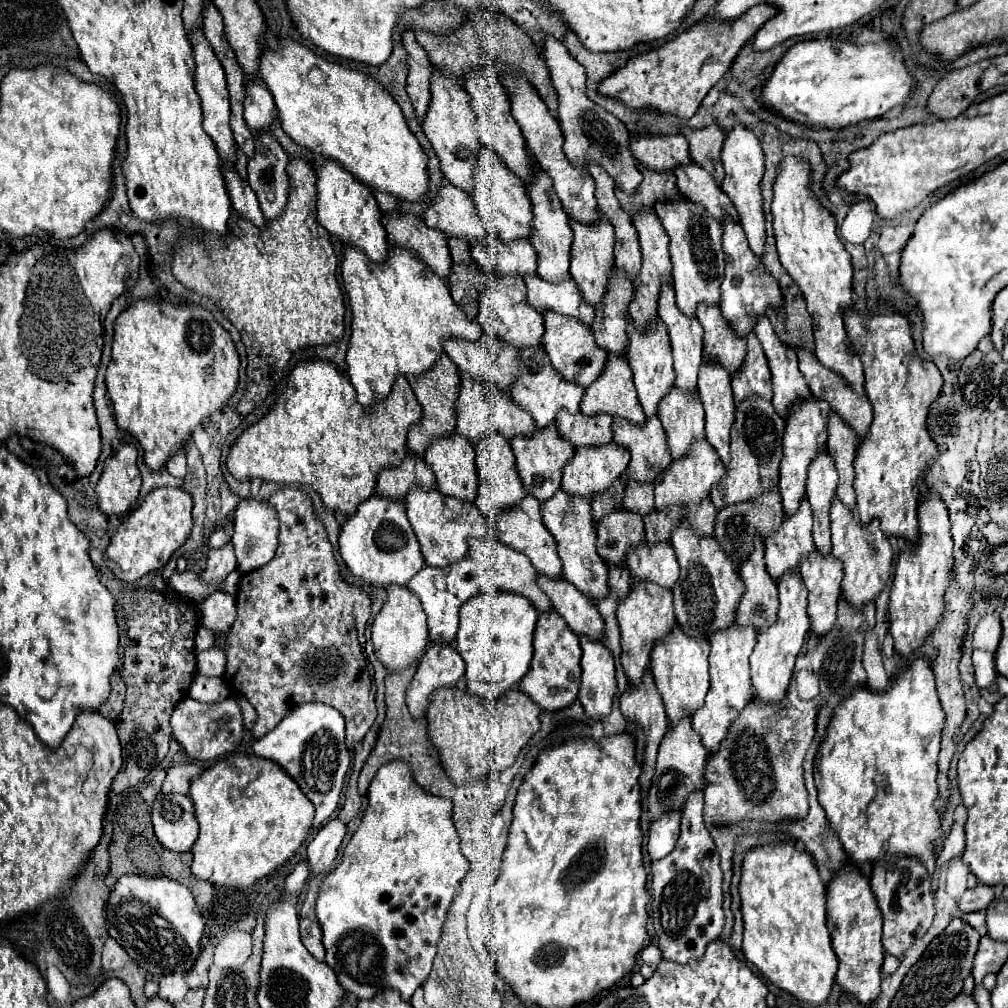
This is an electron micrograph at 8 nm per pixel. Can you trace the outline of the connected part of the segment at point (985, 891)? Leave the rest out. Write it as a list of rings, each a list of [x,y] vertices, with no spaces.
[[[976,885],[974,889],[968,889],[962,899],[960,899],[960,909],[964,913],[974,913],[974,911],[984,911],[988,909],[988,903],[992,903],[996,899],[996,891],[994,887],[986,887],[986,885]]]

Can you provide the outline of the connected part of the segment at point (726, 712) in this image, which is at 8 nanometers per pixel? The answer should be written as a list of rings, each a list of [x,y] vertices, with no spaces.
[[[734,623],[730,629],[722,631],[722,633],[714,633],[710,637],[710,691],[706,695],[704,707],[696,711],[696,715],[692,717],[692,729],[700,735],[700,741],[704,743],[706,751],[712,755],[716,753],[716,749],[720,749],[720,741],[724,741],[726,733],[728,733],[728,725],[732,725],[732,719],[736,719],[744,705],[748,705],[748,701],[752,699],[752,683],[750,683],[750,667],[748,667],[748,659],[752,655],[756,643],[756,631],[752,627],[744,627],[738,629],[738,625]]]

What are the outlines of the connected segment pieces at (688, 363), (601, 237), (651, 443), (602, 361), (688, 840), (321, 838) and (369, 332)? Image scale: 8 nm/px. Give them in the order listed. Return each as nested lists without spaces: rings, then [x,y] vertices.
[[[666,285],[664,291],[660,293],[660,305],[658,305],[658,317],[664,321],[668,333],[670,333],[670,341],[672,341],[672,355],[674,355],[674,371],[676,371],[676,381],[674,385],[690,395],[696,395],[696,381],[698,381],[698,369],[702,363],[702,327],[698,323],[698,319],[690,319],[686,315],[682,315],[676,307],[676,299],[674,299],[674,289],[672,285]]]
[[[600,215],[600,221],[594,225],[582,225],[578,221],[572,221],[572,231],[574,231],[574,243],[572,243],[572,261],[570,261],[570,275],[576,281],[580,289],[580,297],[592,305],[598,307],[606,295],[608,283],[612,279],[612,269],[614,269],[614,229],[606,221],[604,215]]]
[[[658,417],[646,421],[644,427],[634,427],[624,419],[616,419],[612,429],[614,443],[630,453],[630,463],[626,469],[626,477],[630,481],[654,483],[656,477],[668,469],[668,463],[672,463]]]
[[[544,313],[544,349],[554,365],[554,369],[566,379],[572,381],[576,385],[580,385],[582,389],[588,389],[590,383],[594,383],[600,373],[606,367],[608,361],[608,353],[604,353],[602,349],[598,349],[592,333],[588,329],[584,329],[584,325],[576,319],[568,319],[556,313]]]
[[[702,793],[688,797],[680,837],[674,851],[662,861],[652,863],[652,921],[658,935],[662,959],[686,965],[690,959],[700,959],[706,947],[716,941],[724,927],[722,911],[722,871],[718,865],[718,851],[710,831],[702,819]]]
[[[340,819],[328,821],[318,835],[308,845],[308,865],[310,865],[310,877],[326,875],[336,859],[336,851],[346,835],[346,827]]]
[[[348,247],[344,249],[342,277],[352,309],[346,373],[364,409],[372,407],[376,399],[388,397],[400,375],[410,379],[428,373],[444,353],[446,339],[474,343],[482,337],[482,327],[466,319],[464,311],[456,307],[448,285],[418,261],[418,257],[412,257],[410,251],[390,247],[388,261],[374,265],[362,251]]]

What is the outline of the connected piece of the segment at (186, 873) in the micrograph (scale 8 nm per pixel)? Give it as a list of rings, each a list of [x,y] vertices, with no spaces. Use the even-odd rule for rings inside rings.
[[[136,789],[126,791],[120,797],[116,815],[114,815],[114,837],[112,843],[108,847],[110,853],[110,873],[106,875],[106,885],[108,889],[114,889],[116,881],[122,875],[128,873],[140,873],[142,877],[172,877],[174,881],[180,881],[184,887],[188,887],[198,903],[198,907],[208,913],[212,903],[214,903],[214,887],[208,881],[198,881],[196,877],[192,877],[190,873],[190,863],[192,863],[192,853],[174,853],[164,849],[158,841],[156,835],[152,831],[152,823],[150,823],[150,807],[148,803],[140,797],[140,793]]]

